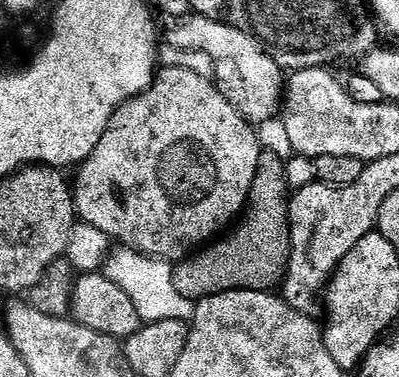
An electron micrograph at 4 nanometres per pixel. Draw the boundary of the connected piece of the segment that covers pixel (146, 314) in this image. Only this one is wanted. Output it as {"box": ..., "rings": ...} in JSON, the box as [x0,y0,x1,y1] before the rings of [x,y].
{"box":[103,246,194,323],"rings":[[[118,246],[110,254],[103,271],[111,281],[115,281],[115,285],[119,285],[119,289],[123,289],[123,293],[127,293],[127,297],[131,297],[135,309],[139,309],[139,317],[145,323],[168,319],[192,320],[194,300],[183,297],[183,293],[175,289],[173,267],[166,260],[153,259],[130,247]]]}

